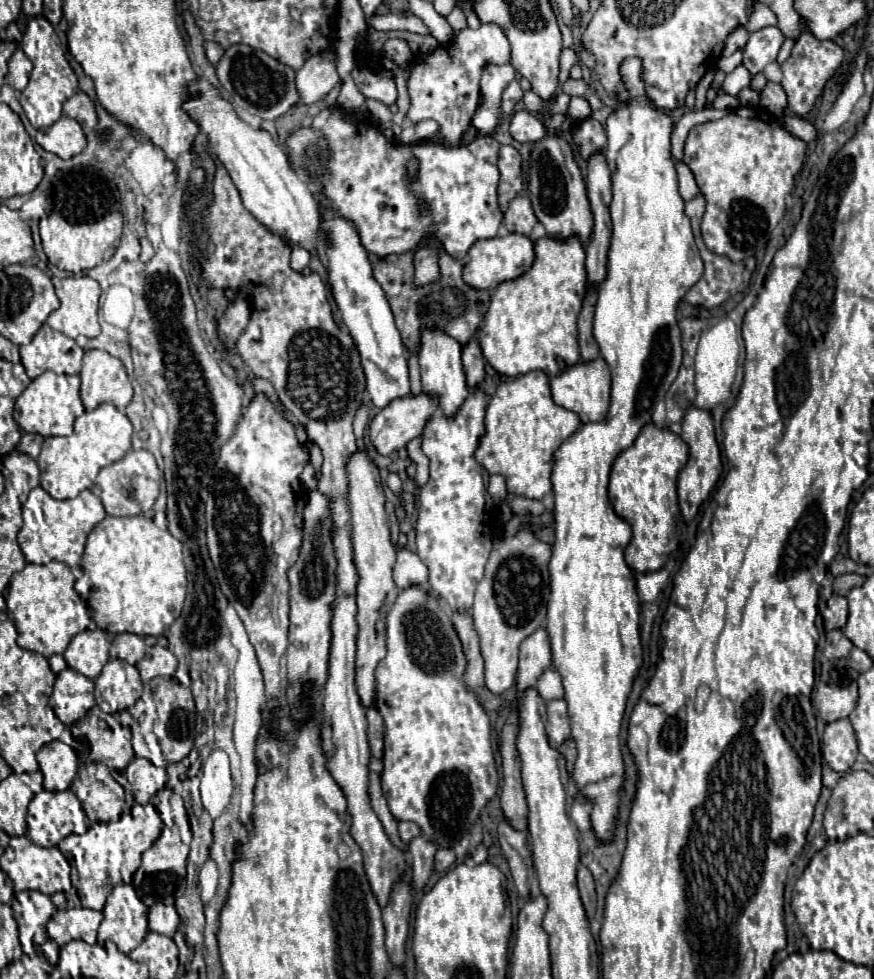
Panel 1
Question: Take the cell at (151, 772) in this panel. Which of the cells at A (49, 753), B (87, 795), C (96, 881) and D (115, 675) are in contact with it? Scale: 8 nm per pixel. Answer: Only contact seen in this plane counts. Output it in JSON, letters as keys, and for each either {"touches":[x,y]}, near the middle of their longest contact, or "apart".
{"A":"apart","B":{"touches":[121,785]},"C":{"touches":[142,804]},"D":"apart"}

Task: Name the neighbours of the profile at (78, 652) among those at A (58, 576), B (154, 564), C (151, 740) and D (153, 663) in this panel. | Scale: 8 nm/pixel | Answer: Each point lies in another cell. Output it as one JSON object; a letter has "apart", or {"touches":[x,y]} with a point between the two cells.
{"A":{"touches":[71,639]},"B":{"touches":[103,630]},"C":"apart","D":"apart"}

